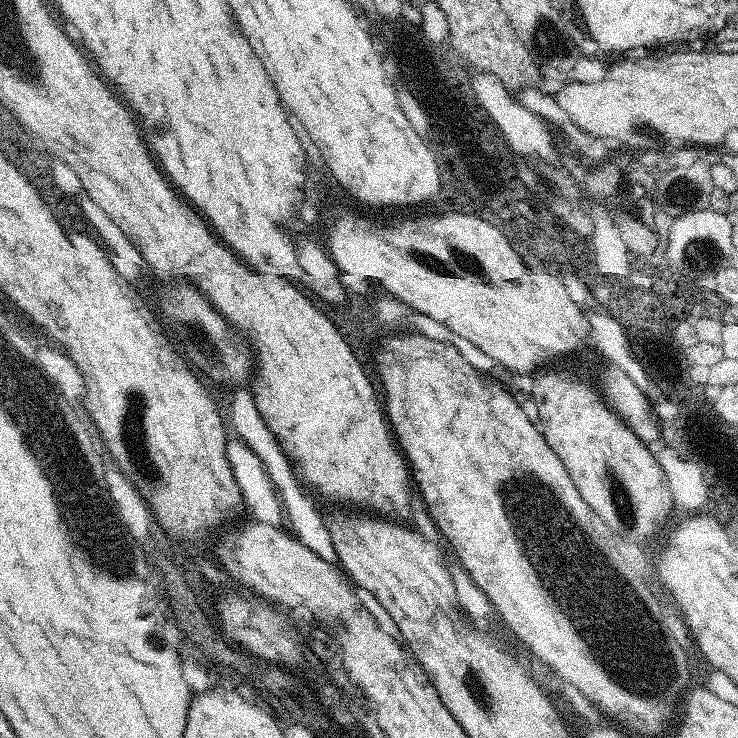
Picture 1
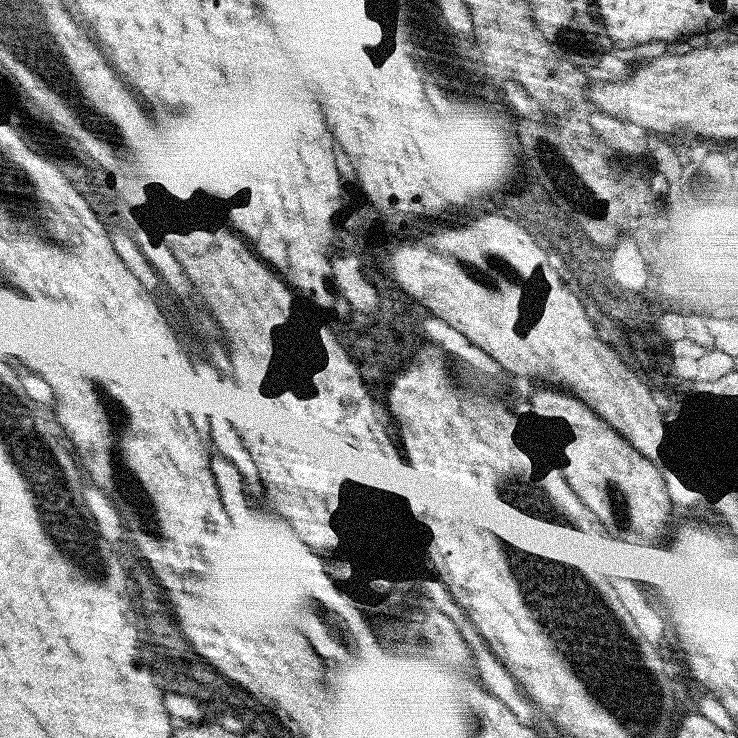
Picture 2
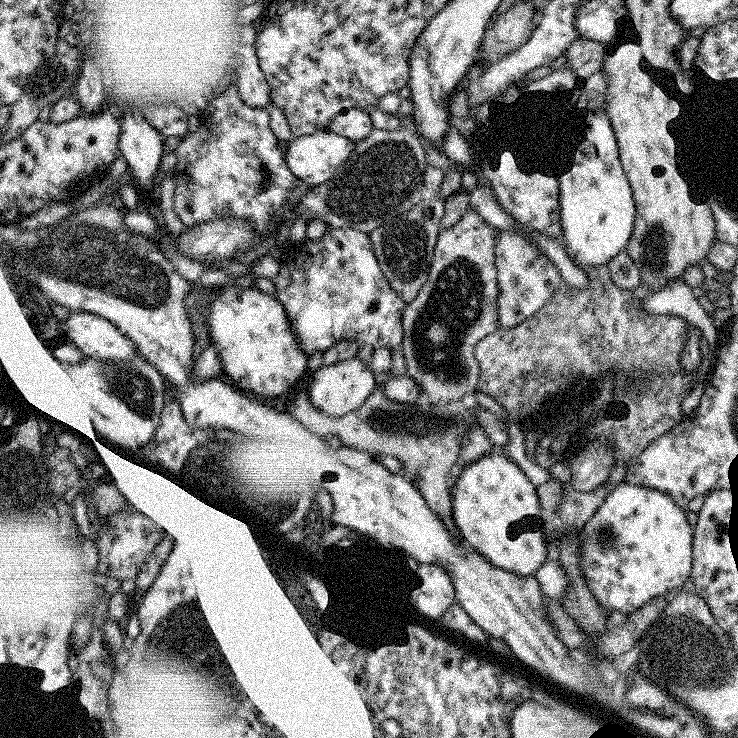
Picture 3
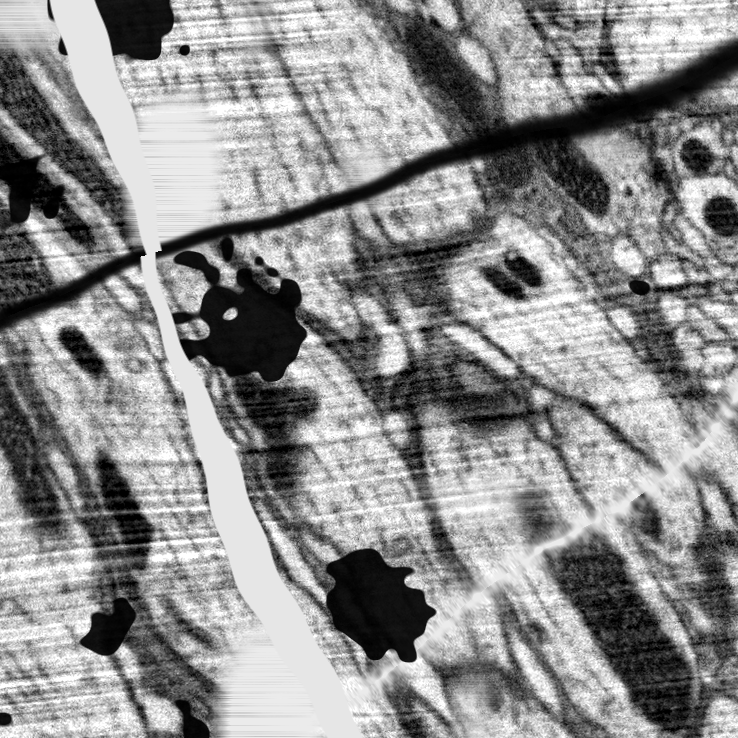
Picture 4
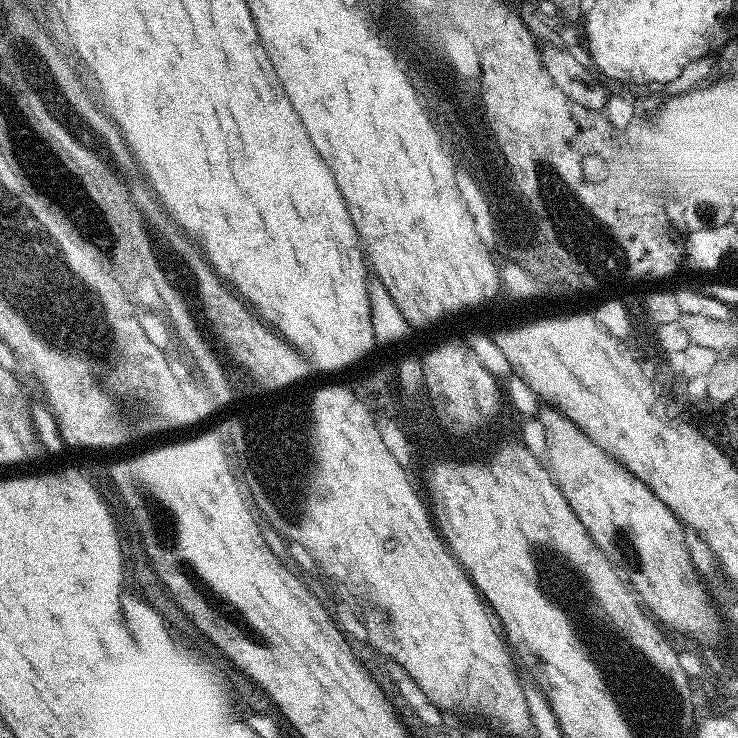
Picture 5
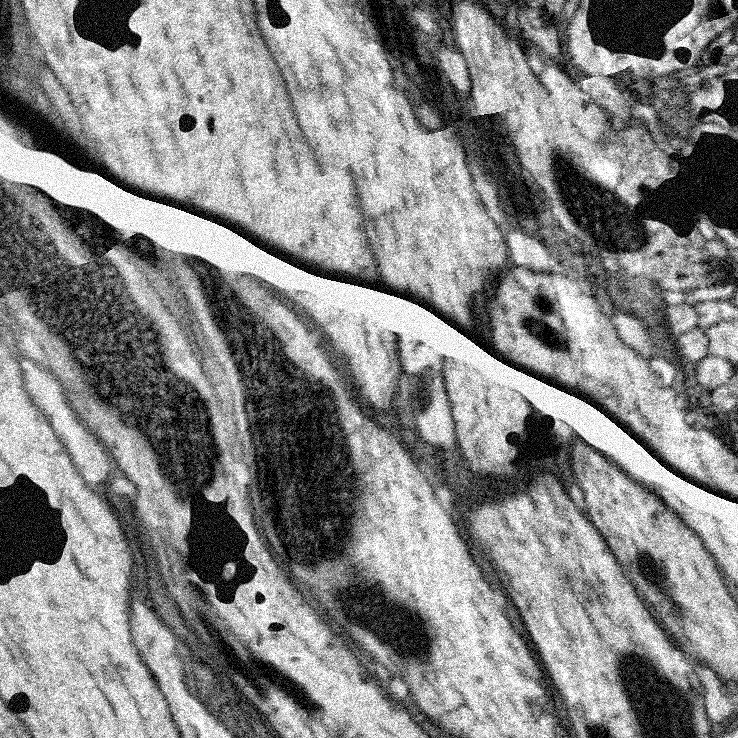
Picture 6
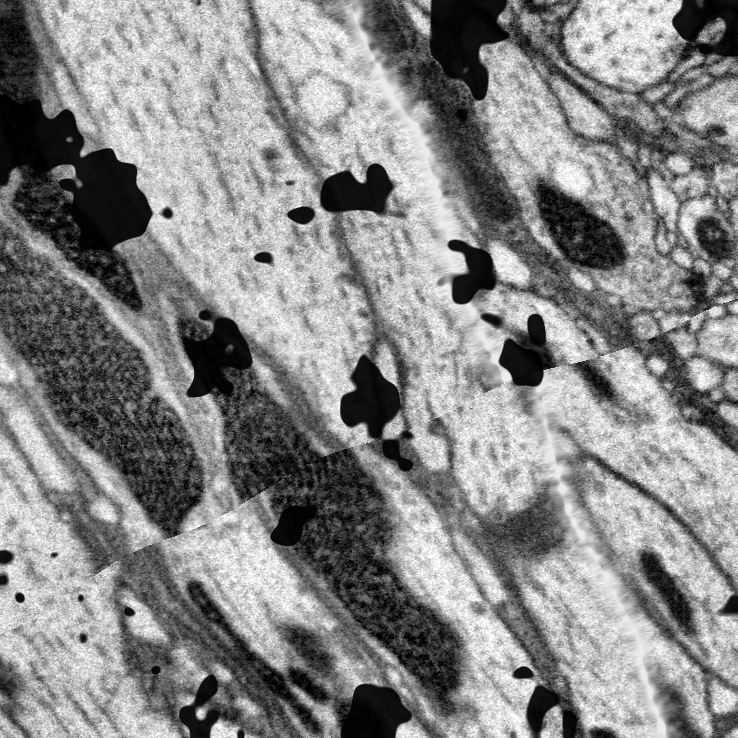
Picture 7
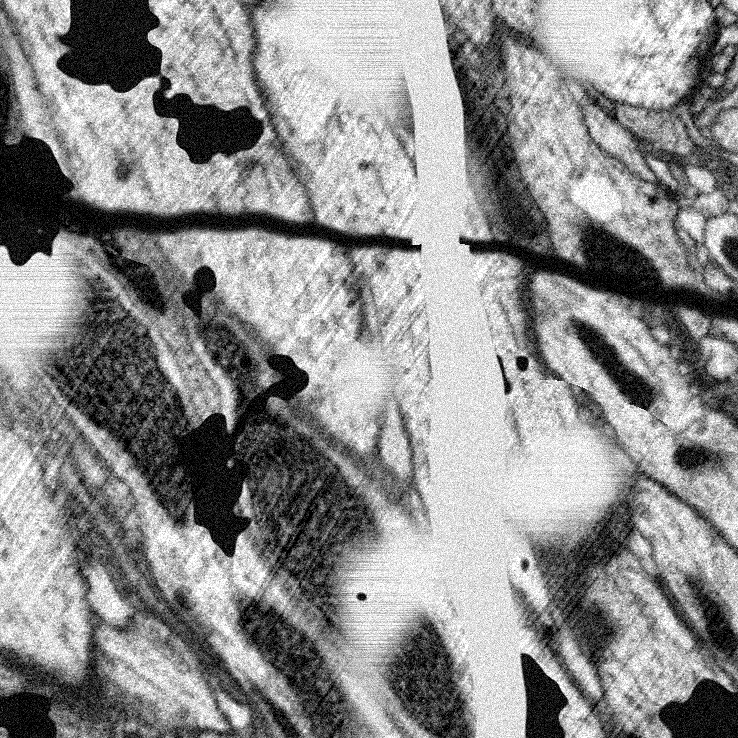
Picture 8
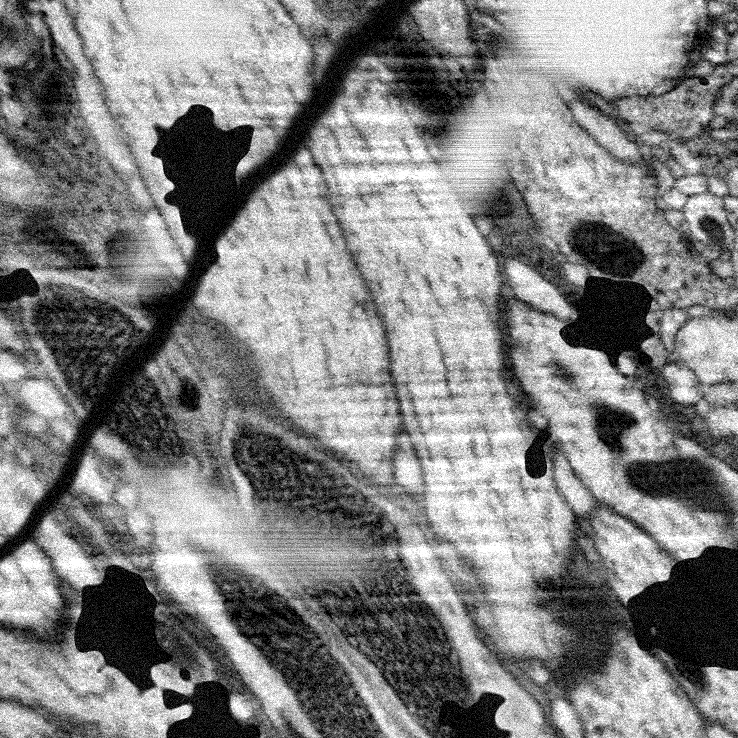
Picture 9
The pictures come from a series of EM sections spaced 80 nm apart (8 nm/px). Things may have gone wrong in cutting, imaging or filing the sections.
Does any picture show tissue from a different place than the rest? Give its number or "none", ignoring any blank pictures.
3

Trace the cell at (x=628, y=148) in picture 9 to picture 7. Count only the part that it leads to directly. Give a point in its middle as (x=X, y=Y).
(x=586, y=117)

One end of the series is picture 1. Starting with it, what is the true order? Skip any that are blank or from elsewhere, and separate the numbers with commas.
1, 2, 4, 5, 6, 7, 8, 9

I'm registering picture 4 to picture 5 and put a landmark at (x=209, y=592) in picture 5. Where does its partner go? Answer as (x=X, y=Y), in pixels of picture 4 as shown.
(x=185, y=618)

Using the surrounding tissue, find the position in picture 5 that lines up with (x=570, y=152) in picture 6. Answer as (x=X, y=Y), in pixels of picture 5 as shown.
(x=562, y=175)

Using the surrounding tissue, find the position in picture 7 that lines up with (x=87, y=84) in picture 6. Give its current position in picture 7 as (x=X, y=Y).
(x=98, y=78)

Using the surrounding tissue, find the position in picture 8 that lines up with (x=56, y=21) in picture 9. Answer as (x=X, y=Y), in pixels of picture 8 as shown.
(x=4, y=36)

